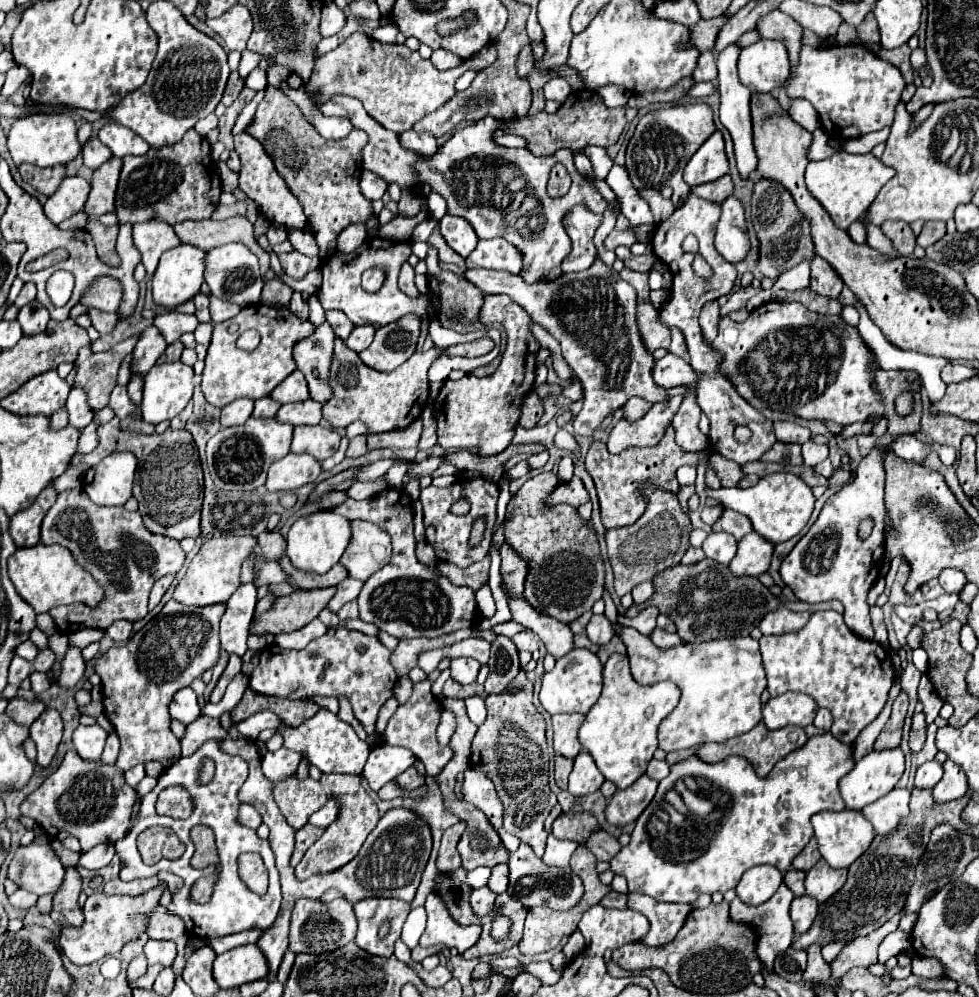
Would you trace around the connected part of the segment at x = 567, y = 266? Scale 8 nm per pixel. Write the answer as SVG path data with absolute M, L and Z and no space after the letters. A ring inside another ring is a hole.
M575 205L571 213L564 217L563 224L571 241L573 241L573 251L571 255L563 261L563 271L583 271L593 265L597 259L597 249L593 245L593 235L597 227L601 225L603 215L591 213L585 205Z

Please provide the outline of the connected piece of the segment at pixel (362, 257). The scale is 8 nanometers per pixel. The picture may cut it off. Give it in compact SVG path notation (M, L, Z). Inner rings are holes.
M371 237L367 239L359 249L344 254L335 252L329 256L326 263L322 264L321 273L323 273L323 281L317 293L319 303L323 305L323 309L339 309L343 311L353 325L375 325L375 327L383 327L387 323L393 323L397 319L401 319L407 313L417 313L419 317L427 315L427 299L425 295L419 295L419 299L411 299L405 293L399 291L397 287L397 277L401 271L401 265L409 259L411 255L411 243L403 241L387 241L381 237ZM373 265L385 267L387 271L387 279L385 285L379 289L379 293L373 295L361 295L361 273Z

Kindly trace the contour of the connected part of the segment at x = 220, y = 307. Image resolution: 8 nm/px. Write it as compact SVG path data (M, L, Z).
M211 295L209 311L211 311L211 319L213 319L213 323L219 323L219 321L225 321L225 319L235 317L235 315L241 311L241 307L235 305L235 303L229 303L229 301L223 301L223 299Z

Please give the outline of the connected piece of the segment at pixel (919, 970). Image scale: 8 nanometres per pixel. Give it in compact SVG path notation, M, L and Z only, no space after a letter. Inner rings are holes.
M913 957L913 975L919 977L943 977L945 969L939 961L935 959L923 959L923 957Z

